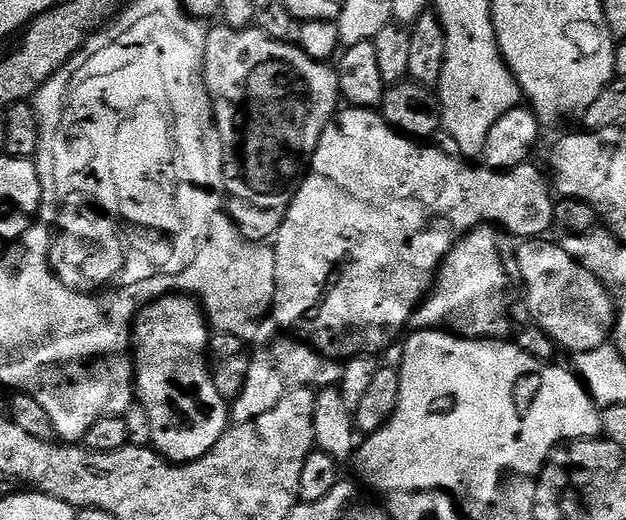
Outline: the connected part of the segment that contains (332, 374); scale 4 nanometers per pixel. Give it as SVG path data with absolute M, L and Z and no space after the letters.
M272 318L262 320L257 328L255 347L249 358L247 382L243 386L239 398L232 401L231 404L232 423L242 424L257 420L259 414L267 414L267 410L279 406L279 398L283 398L296 388L310 387L320 390L340 385L342 367L340 359L324 356L292 335L279 334L276 320Z

